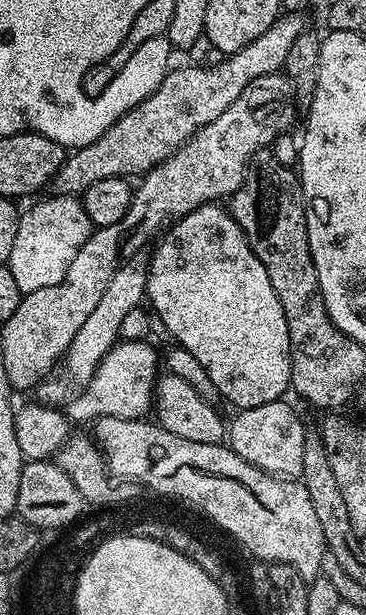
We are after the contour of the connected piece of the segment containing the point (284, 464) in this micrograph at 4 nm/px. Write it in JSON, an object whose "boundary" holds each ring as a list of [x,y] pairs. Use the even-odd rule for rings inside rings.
{"boundary":[[[285,399],[264,402],[264,406],[252,406],[241,409],[238,417],[228,424],[228,444],[240,458],[244,458],[252,466],[262,472],[270,472],[273,476],[298,478],[304,466],[304,442],[307,425],[302,425],[298,412]]]}

